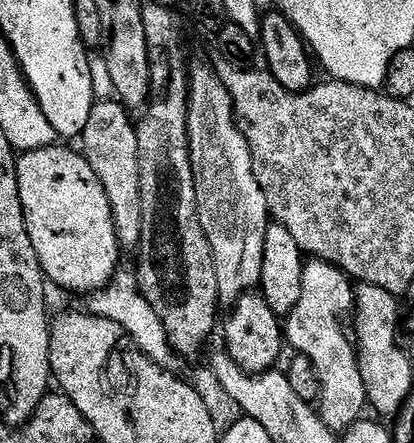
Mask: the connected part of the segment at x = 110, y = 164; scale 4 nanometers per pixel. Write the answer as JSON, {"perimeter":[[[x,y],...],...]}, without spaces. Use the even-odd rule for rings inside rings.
{"perimeter":[[[96,100],[89,111],[88,122],[81,134],[81,152],[89,167],[101,179],[105,195],[109,195],[109,207],[113,211],[113,223],[124,250],[134,250],[141,235],[141,183],[139,182],[139,156],[137,155],[136,122],[132,114],[118,100]]]}

